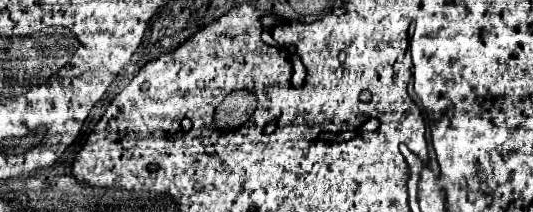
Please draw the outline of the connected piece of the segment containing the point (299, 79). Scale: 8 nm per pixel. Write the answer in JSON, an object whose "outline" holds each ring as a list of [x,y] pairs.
{"outline":[[[289,46],[287,51],[289,52],[289,59],[292,59],[291,61],[293,66],[291,83],[294,87],[301,87],[305,81],[306,69],[296,54],[295,46]]]}

